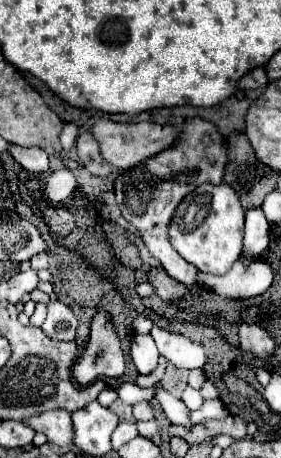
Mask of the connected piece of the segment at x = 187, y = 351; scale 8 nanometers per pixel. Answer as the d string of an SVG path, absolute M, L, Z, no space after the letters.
M159 327L151 329L151 337L157 343L161 355L165 355L179 369L201 369L205 365L205 351L201 345L181 337L177 333L167 333Z

